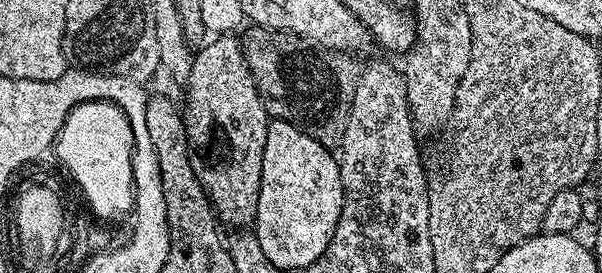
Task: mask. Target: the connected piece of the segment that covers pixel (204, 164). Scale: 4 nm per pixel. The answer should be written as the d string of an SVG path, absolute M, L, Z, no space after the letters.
M214 37L194 53L189 81L184 87L183 117L191 168L195 168L214 214L224 225L226 222L237 226L233 228L245 228L257 216L263 148L271 119L261 102L251 68L247 68L240 41L229 37Z

